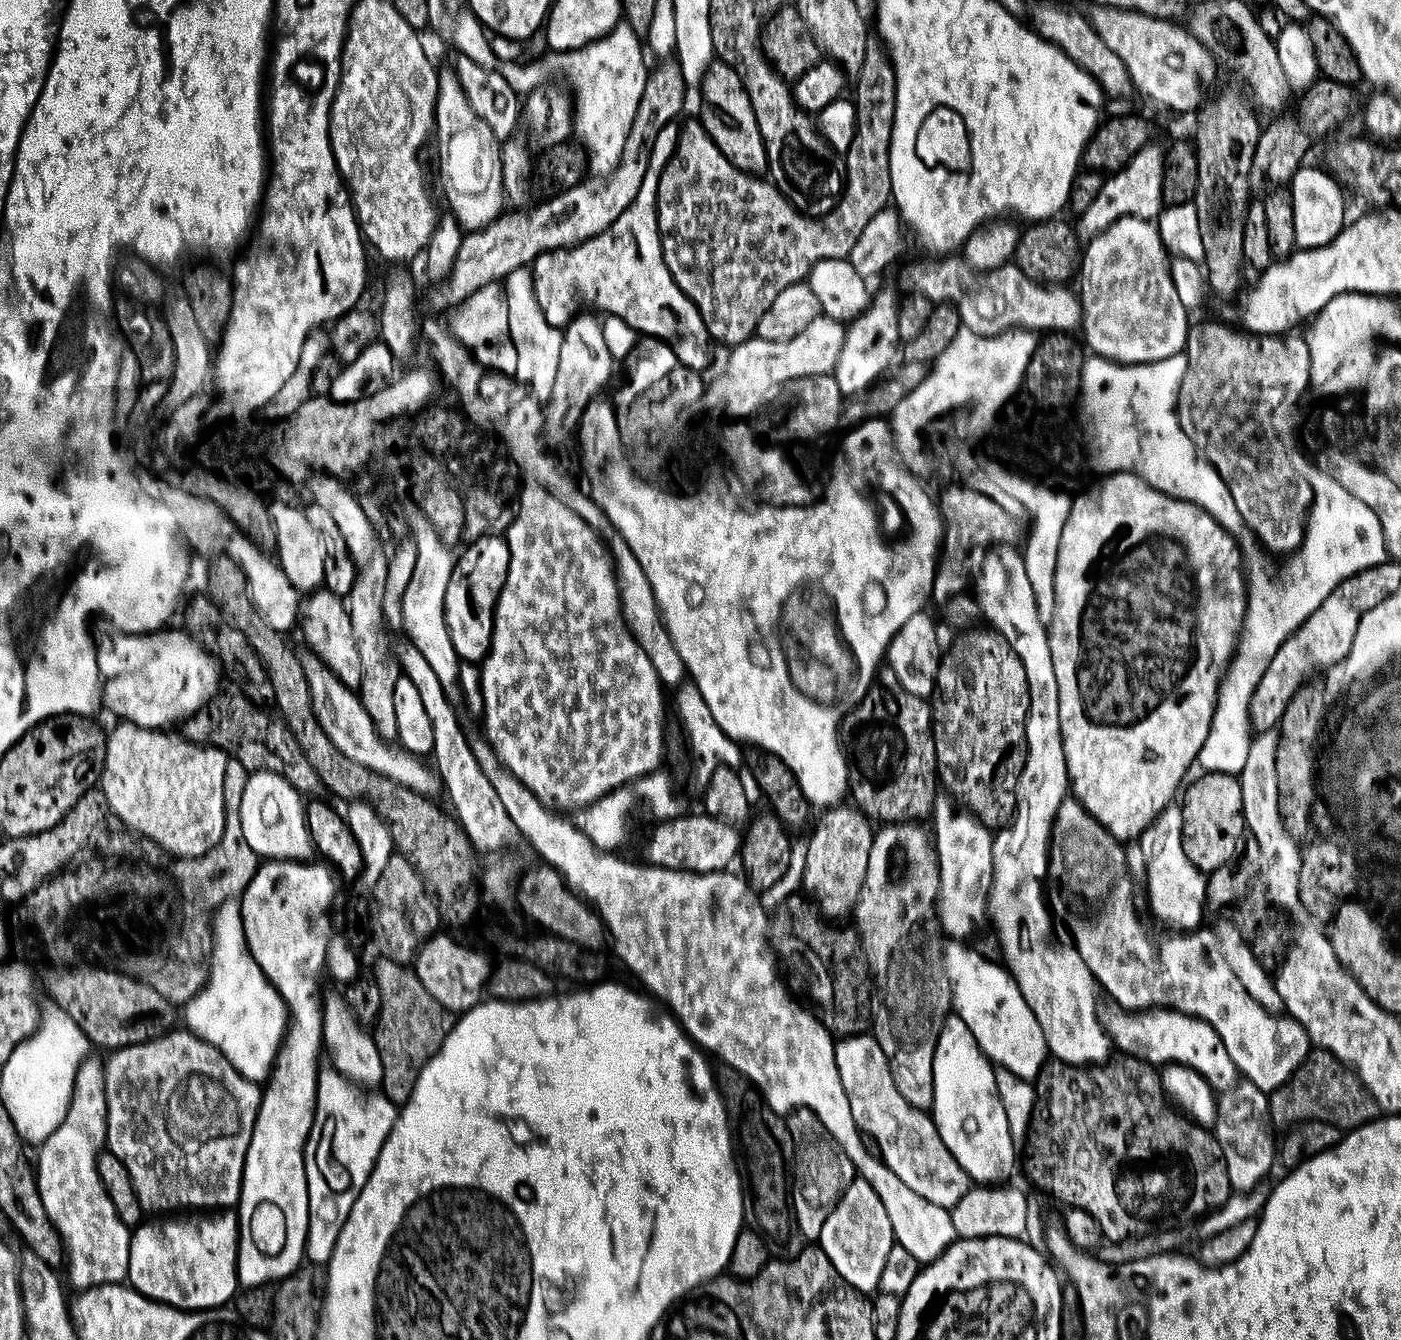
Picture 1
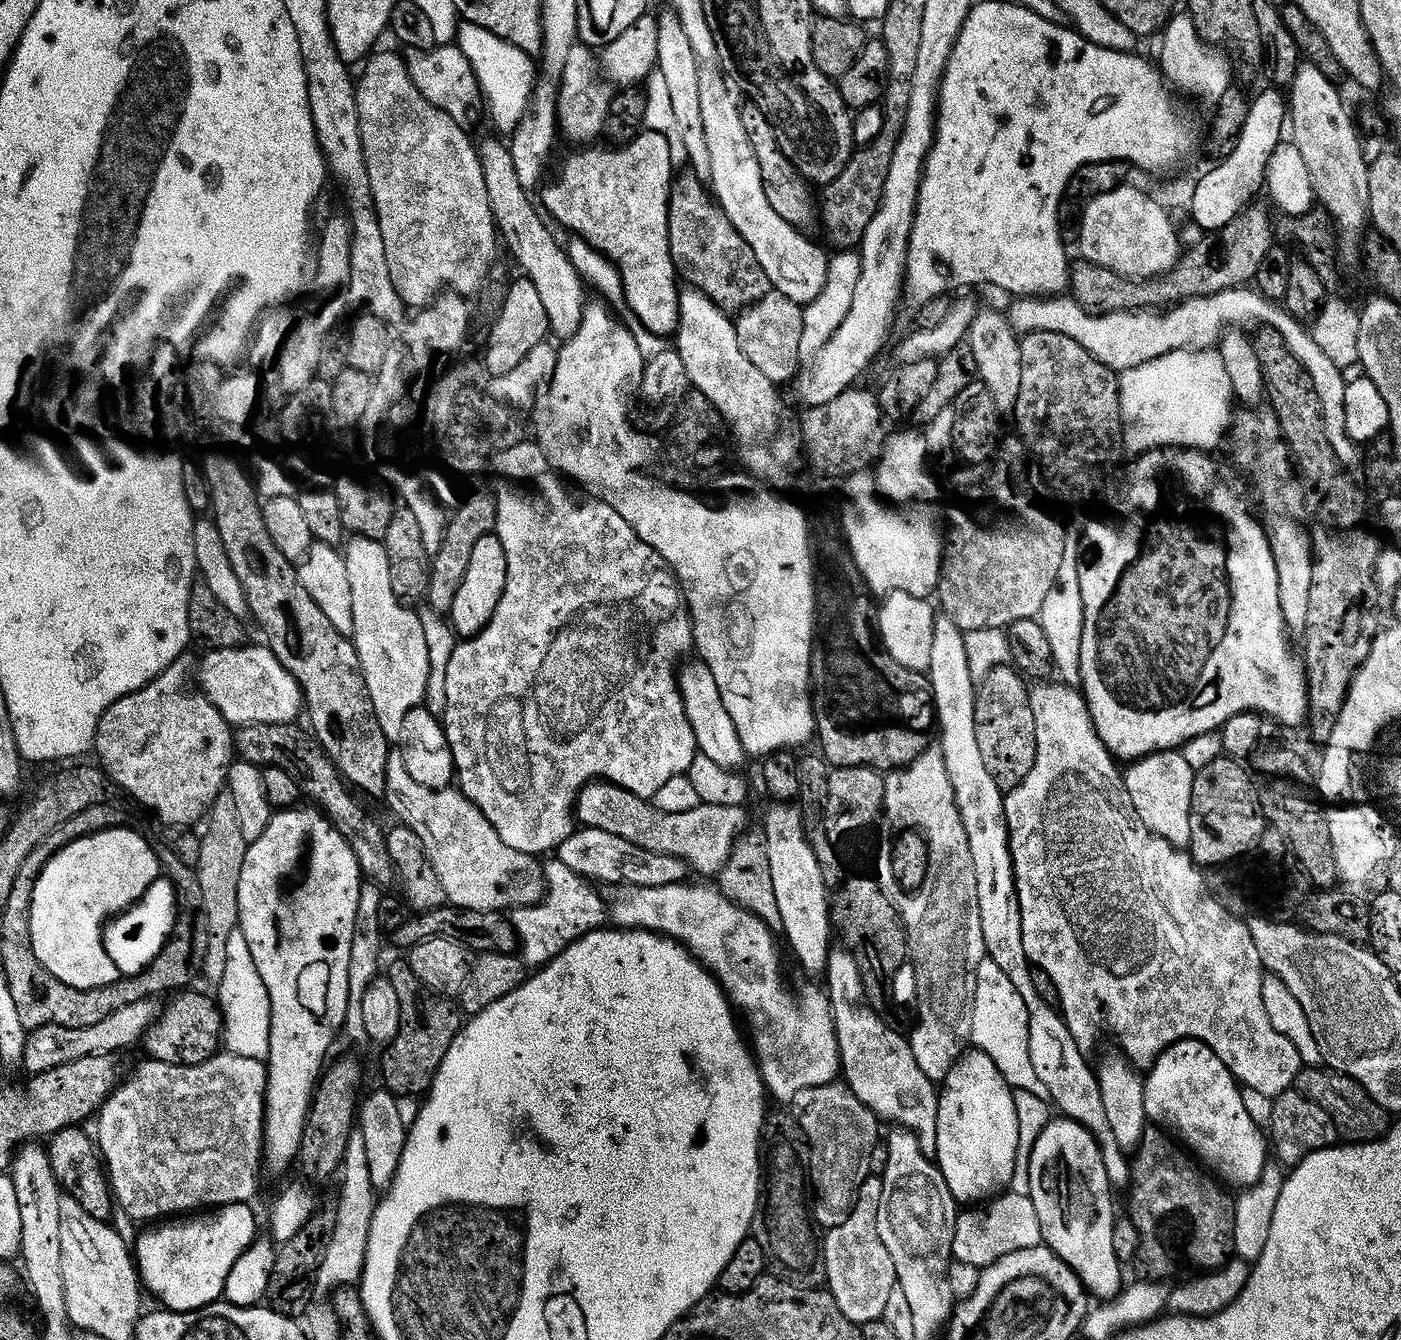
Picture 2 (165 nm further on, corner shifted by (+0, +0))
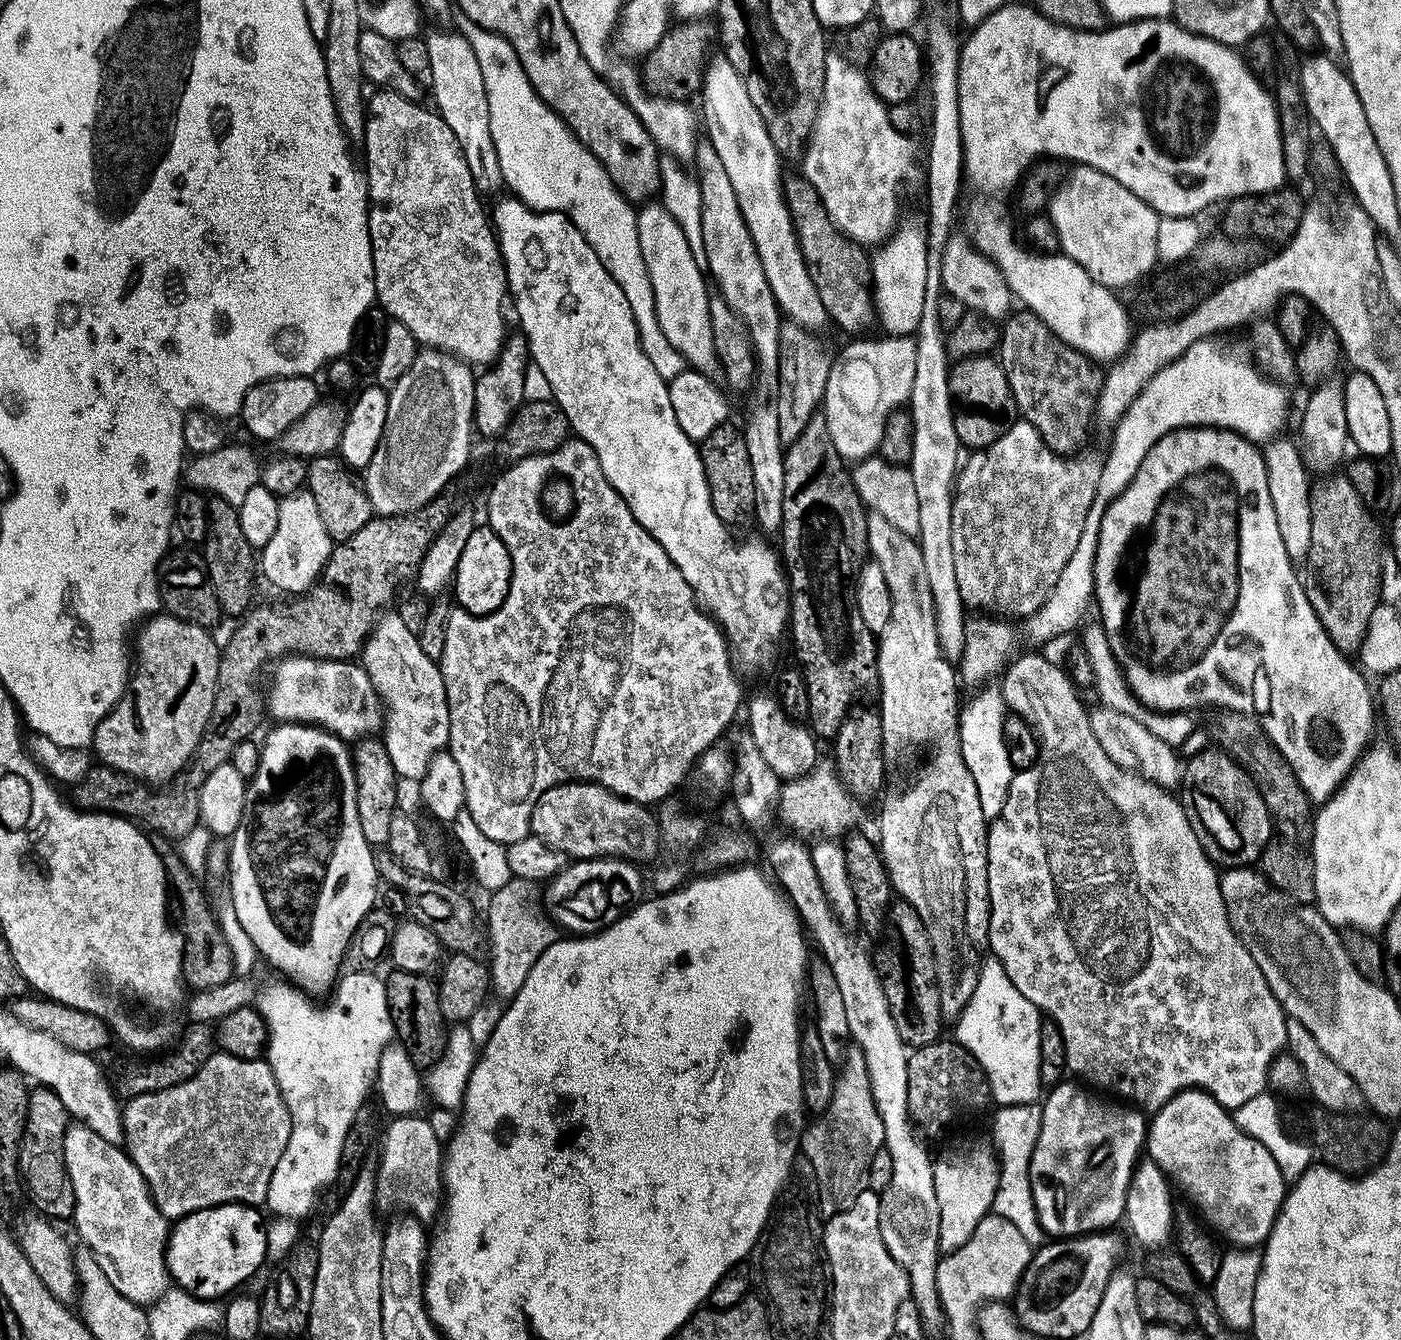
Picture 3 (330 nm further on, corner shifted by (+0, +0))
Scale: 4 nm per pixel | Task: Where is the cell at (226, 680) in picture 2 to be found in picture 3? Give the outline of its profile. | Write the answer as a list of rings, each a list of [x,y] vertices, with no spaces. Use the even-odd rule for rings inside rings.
[[[289,654],[283,657],[271,672],[272,685],[269,686],[268,692],[266,688],[266,712],[269,717],[273,716],[276,722],[319,726],[327,732],[333,732],[345,742],[359,742],[375,737],[383,729],[386,709],[376,687],[370,682],[367,670],[359,663],[346,660],[315,660],[312,656]]]

